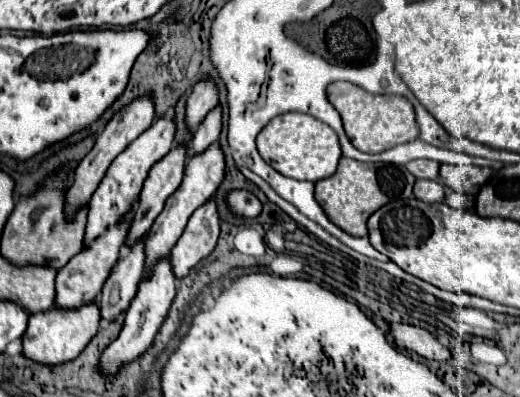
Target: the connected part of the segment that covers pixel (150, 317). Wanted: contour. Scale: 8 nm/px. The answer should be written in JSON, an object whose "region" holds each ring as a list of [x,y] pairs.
{"region":[[[166,257],[160,263],[156,263],[156,269],[152,271],[152,277],[150,279],[140,281],[138,293],[136,293],[132,305],[126,311],[124,327],[122,327],[118,339],[114,339],[104,349],[104,353],[100,357],[100,367],[102,367],[102,373],[104,375],[108,375],[108,377],[118,375],[124,365],[128,365],[132,361],[138,361],[154,345],[154,337],[160,331],[162,321],[168,317],[168,309],[170,309],[170,305],[174,301],[174,295],[176,295],[176,277],[172,273],[170,259]]]}

